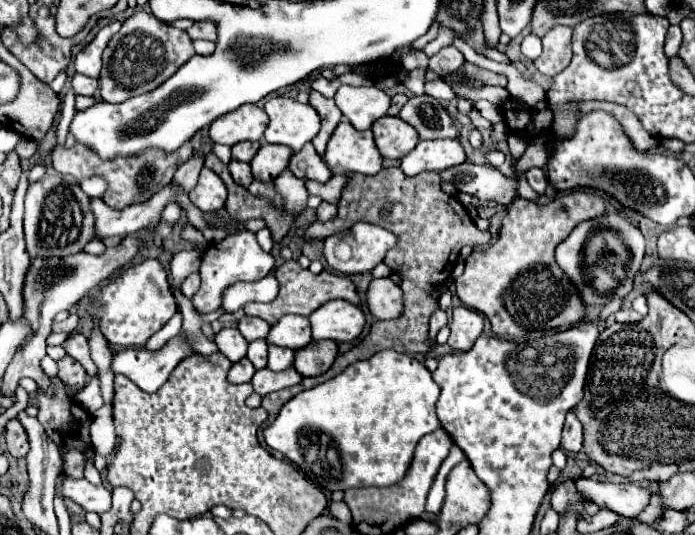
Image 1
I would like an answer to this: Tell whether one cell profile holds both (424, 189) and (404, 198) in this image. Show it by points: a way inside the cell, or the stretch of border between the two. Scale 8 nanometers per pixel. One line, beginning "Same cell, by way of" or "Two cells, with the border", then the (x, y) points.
Same cell, by way of (412, 181)

